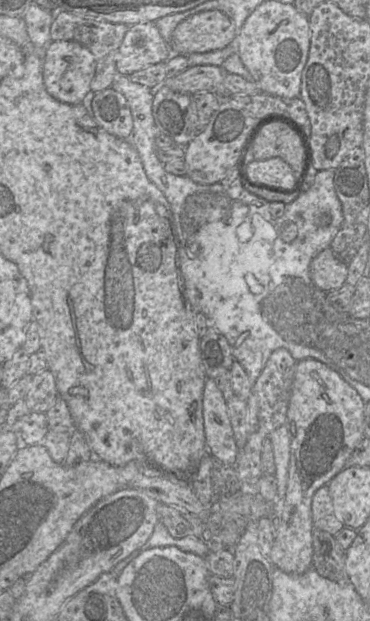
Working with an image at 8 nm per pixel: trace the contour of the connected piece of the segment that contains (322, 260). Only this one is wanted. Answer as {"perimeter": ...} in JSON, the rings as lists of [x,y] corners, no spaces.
{"perimeter":[[[329,247],[319,252],[312,259],[310,275],[319,289],[329,292],[346,283],[348,265],[342,262]]]}

